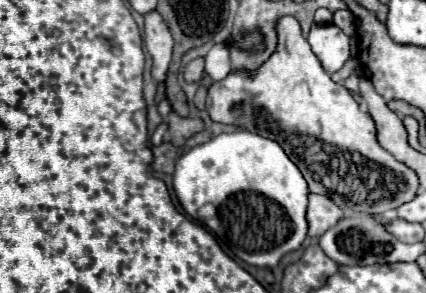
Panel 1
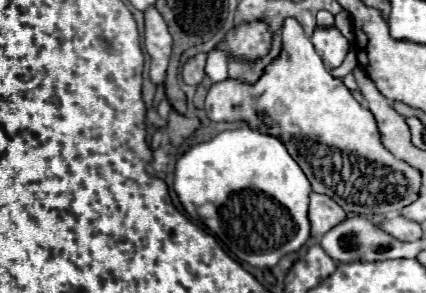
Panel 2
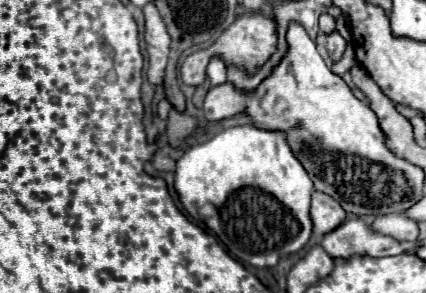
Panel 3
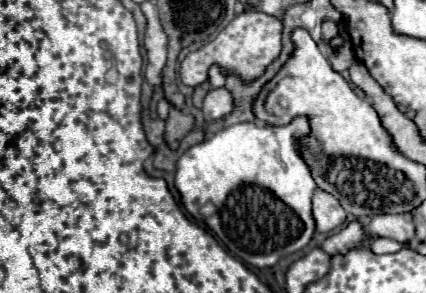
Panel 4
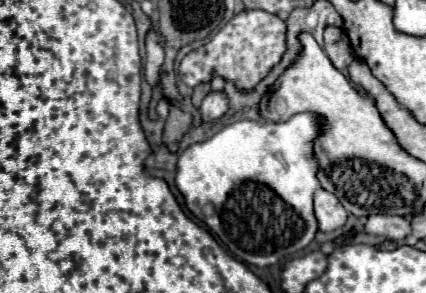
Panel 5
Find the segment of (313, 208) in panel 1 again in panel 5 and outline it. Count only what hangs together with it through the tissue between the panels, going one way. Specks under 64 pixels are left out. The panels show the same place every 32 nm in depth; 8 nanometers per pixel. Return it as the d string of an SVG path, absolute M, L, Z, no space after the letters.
M318 188L314 194L314 212L322 232L332 232L336 228L342 228L348 218L348 212L340 204L340 200L336 200L336 196L332 196L332 192L324 188Z

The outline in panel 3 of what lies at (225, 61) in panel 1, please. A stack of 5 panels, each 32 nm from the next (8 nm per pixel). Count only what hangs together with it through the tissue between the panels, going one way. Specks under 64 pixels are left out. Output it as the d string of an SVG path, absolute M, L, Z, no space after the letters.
M212 58L208 64L208 78L210 78L212 86L226 82L226 66L224 66L224 62L222 64L220 62L222 62L220 58Z

